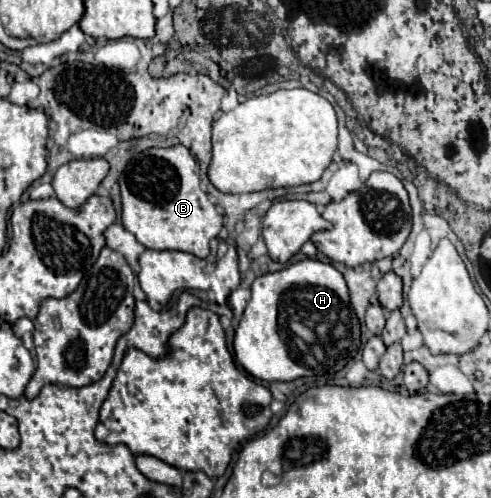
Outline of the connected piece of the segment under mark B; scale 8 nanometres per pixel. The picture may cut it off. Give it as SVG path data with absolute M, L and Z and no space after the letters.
M186 146L150 148L132 158L120 176L120 192L122 192L122 224L136 236L140 244L144 244L150 250L180 250L194 254L198 258L206 258L210 254L208 244L212 238L220 234L224 216L200 190L200 166Z

